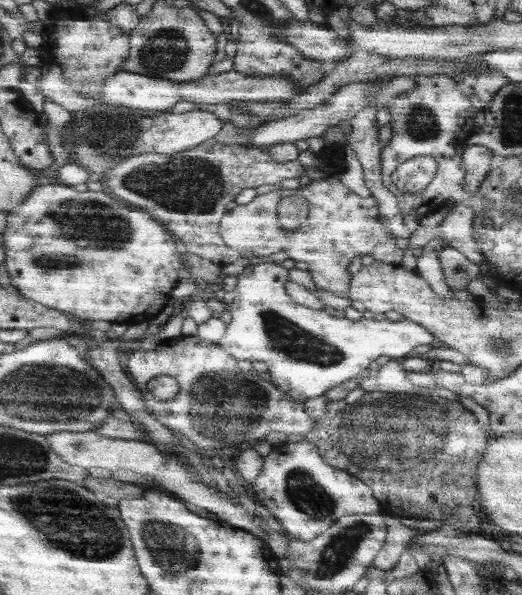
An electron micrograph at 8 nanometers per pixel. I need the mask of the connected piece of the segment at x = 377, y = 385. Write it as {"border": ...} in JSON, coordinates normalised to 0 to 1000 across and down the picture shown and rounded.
{"border":[[[751,603],[732,615],[722,627],[697,634],[692,649],[703,659],[753,659],[762,662],[820,662],[816,650],[797,649],[782,639],[782,624],[770,605]]]}

